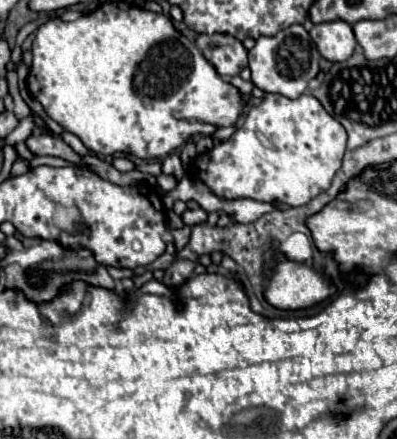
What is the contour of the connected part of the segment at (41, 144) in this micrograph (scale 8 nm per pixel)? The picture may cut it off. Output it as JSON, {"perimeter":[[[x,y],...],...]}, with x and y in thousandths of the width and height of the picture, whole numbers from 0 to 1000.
{"perimeter":[[[83,305],[68,314],[68,337],[98,355],[144,355],[144,360],[159,360],[174,369],[194,369],[194,351],[159,319],[144,319],[134,310],[113,310],[113,305],[88,310]]]}

